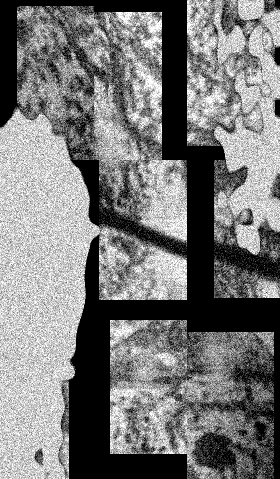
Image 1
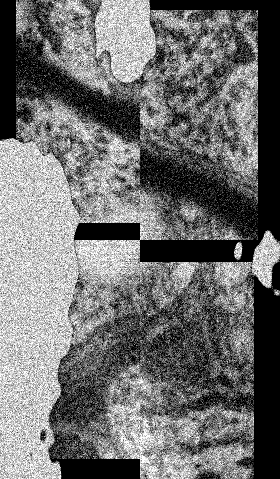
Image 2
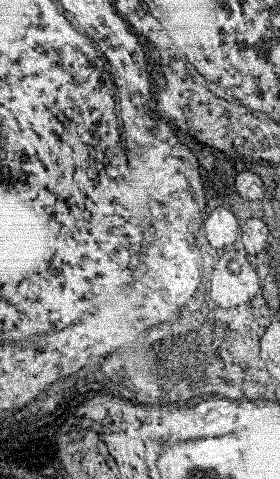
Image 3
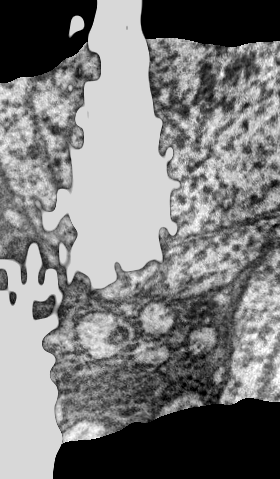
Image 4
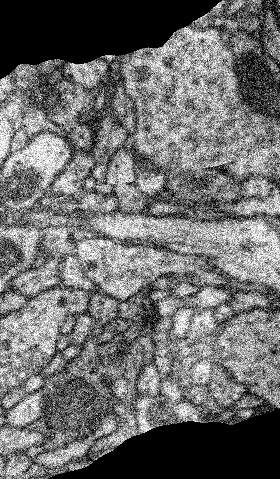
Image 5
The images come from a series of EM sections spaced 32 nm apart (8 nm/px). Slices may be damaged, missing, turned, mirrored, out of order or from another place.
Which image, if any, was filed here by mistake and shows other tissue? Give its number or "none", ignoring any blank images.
5

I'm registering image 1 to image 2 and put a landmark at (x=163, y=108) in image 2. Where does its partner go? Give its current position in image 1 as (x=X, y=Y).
(x=212, y=38)

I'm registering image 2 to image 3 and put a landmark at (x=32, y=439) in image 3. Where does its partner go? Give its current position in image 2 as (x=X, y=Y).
(x=80, y=388)

